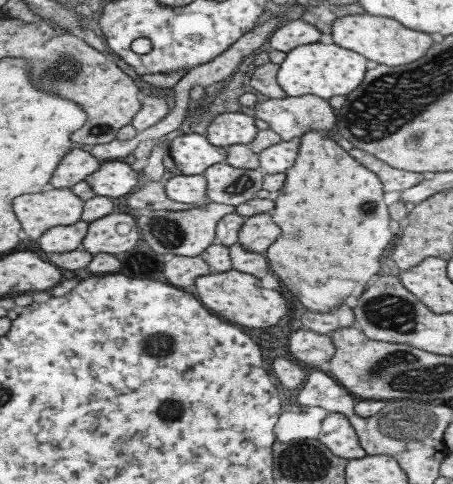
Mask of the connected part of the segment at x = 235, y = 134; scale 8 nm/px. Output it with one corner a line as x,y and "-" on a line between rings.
238,110
216,115
208,124
204,135
210,144
225,147
230,144
247,145
258,131
254,118

